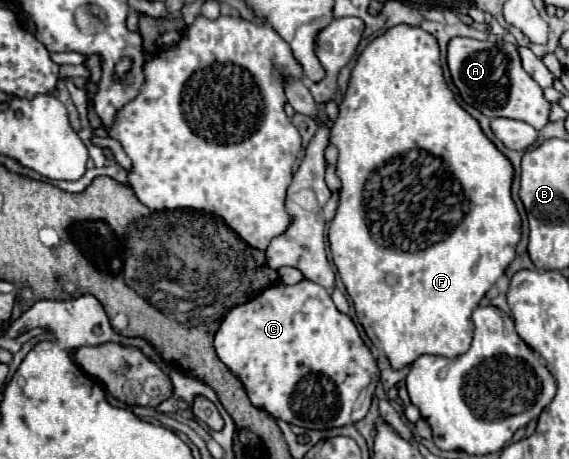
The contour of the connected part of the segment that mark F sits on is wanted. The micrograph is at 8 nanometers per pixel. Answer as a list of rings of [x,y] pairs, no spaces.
[[[398,25],[386,31],[384,35],[376,37],[358,57],[348,91],[344,101],[340,103],[340,115],[330,129],[330,143],[338,147],[338,161],[336,161],[336,175],[342,181],[340,189],[340,205],[336,209],[334,219],[330,221],[328,239],[332,247],[334,265],[346,285],[348,295],[354,301],[356,317],[364,327],[366,335],[376,347],[382,347],[384,355],[388,357],[392,369],[402,369],[420,355],[442,355],[442,357],[458,357],[470,349],[472,343],[472,311],[478,307],[480,299],[486,291],[496,283],[498,277],[504,275],[506,267],[514,261],[514,247],[520,241],[520,215],[510,195],[512,185],[512,163],[488,141],[482,133],[476,119],[472,119],[456,101],[454,95],[448,91],[442,67],[440,67],[440,51],[436,39],[410,25]]]

